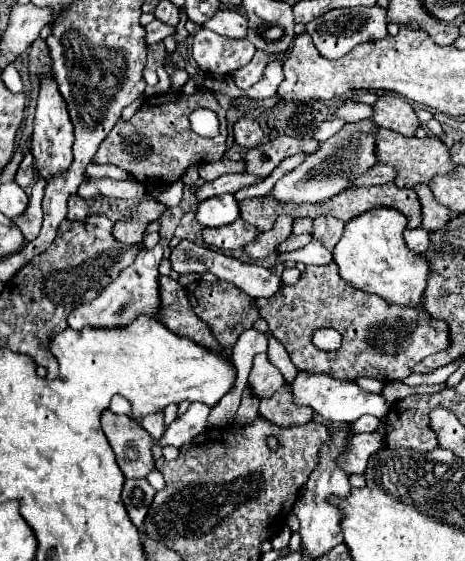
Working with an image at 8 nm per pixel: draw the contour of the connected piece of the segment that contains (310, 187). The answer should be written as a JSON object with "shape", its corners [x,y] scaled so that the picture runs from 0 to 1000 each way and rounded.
{"shape":[[[802,212],[742,219],[733,234],[725,234],[716,244],[708,244],[699,255],[690,255],[690,262],[673,276],[665,276],[639,301],[609,312],[574,351],[591,355],[600,362],[682,365],[682,362],[695,362],[695,358],[729,348],[733,340],[759,333],[759,319],[768,319],[772,312],[785,312],[794,305],[794,298],[815,291],[811,262],[806,262],[811,234],[815,234],[815,223]]]}

